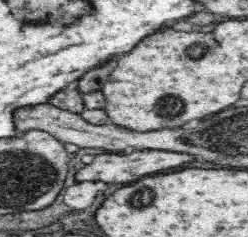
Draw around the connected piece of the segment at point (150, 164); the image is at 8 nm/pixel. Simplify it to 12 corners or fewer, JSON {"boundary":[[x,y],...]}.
{"boundary":[[167,151],[97,155],[75,181],[131,183],[189,163]]}

